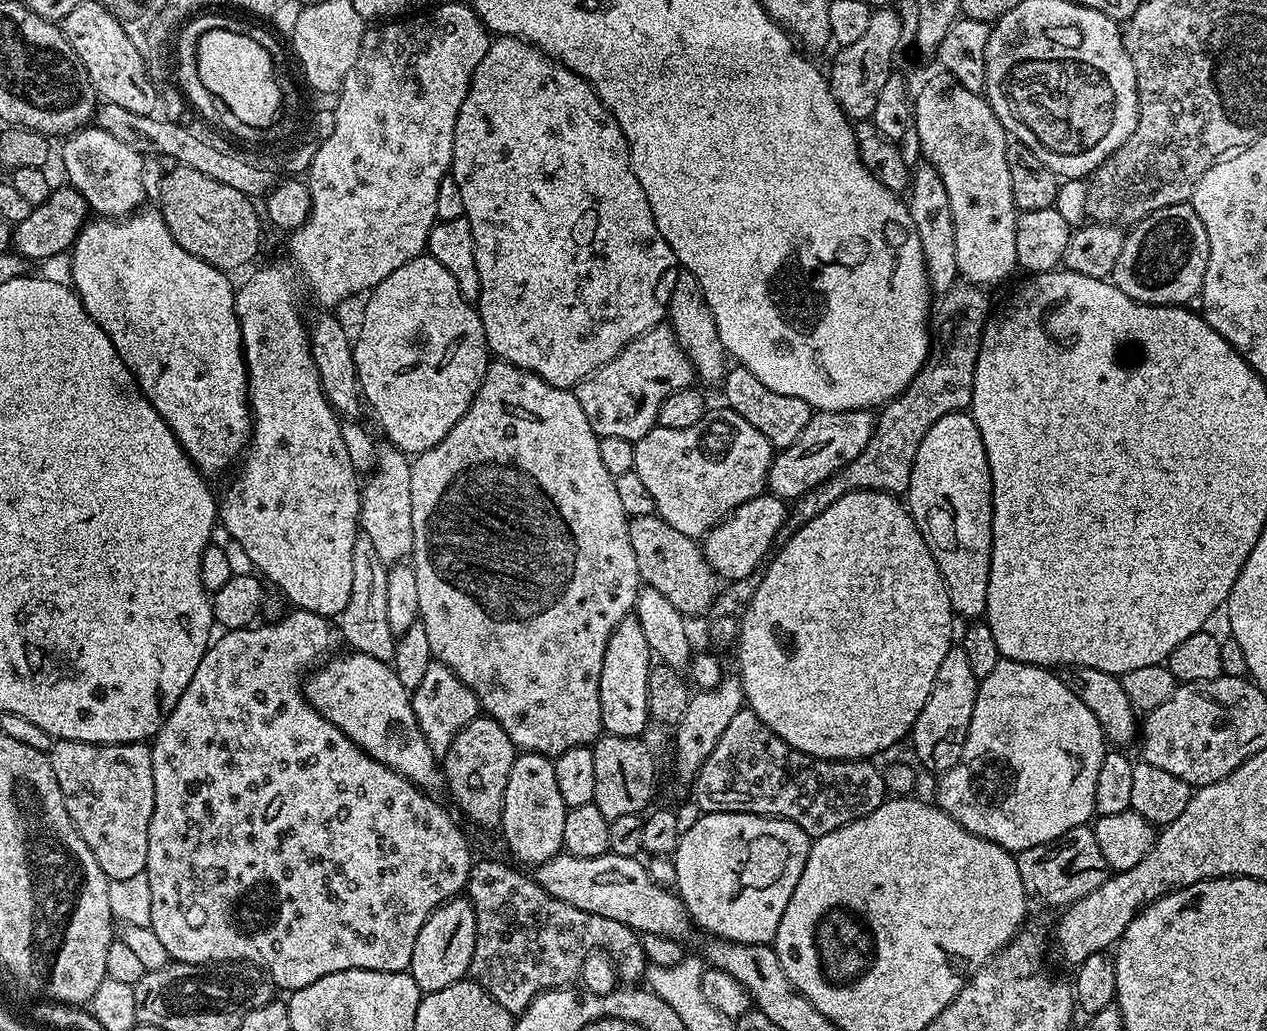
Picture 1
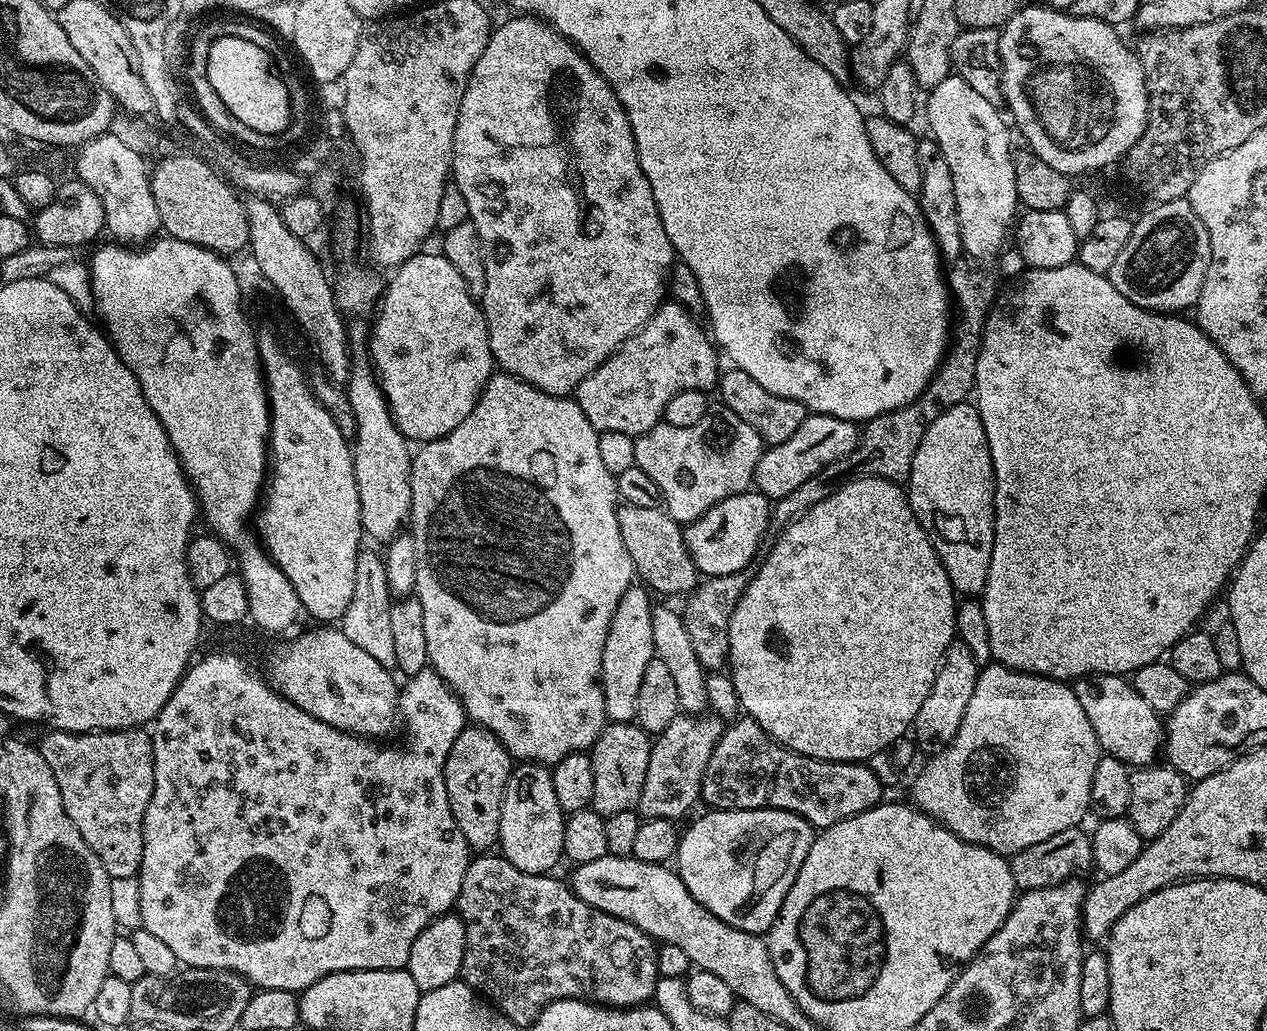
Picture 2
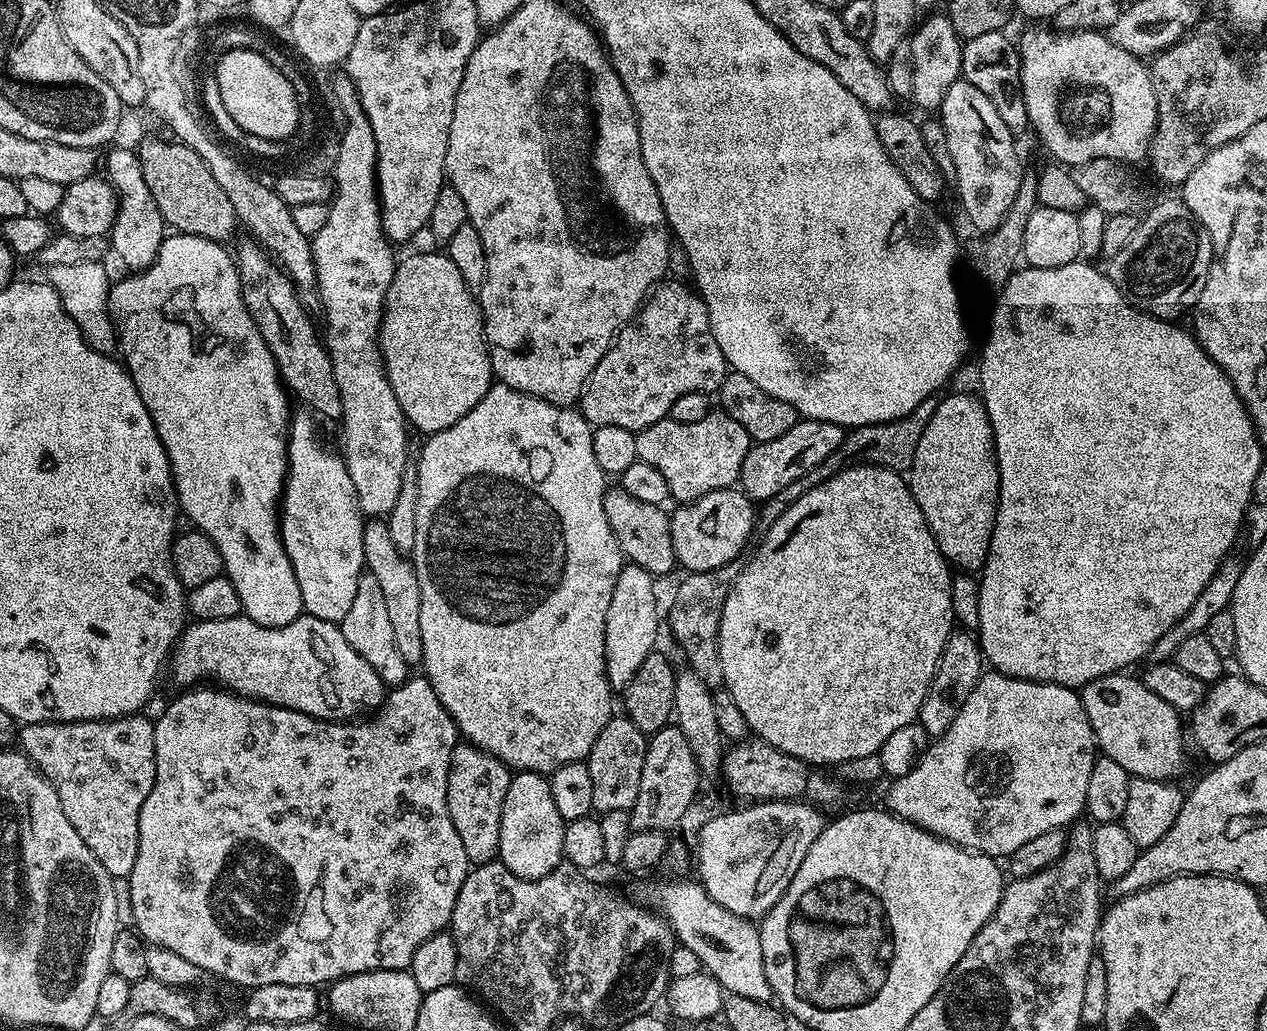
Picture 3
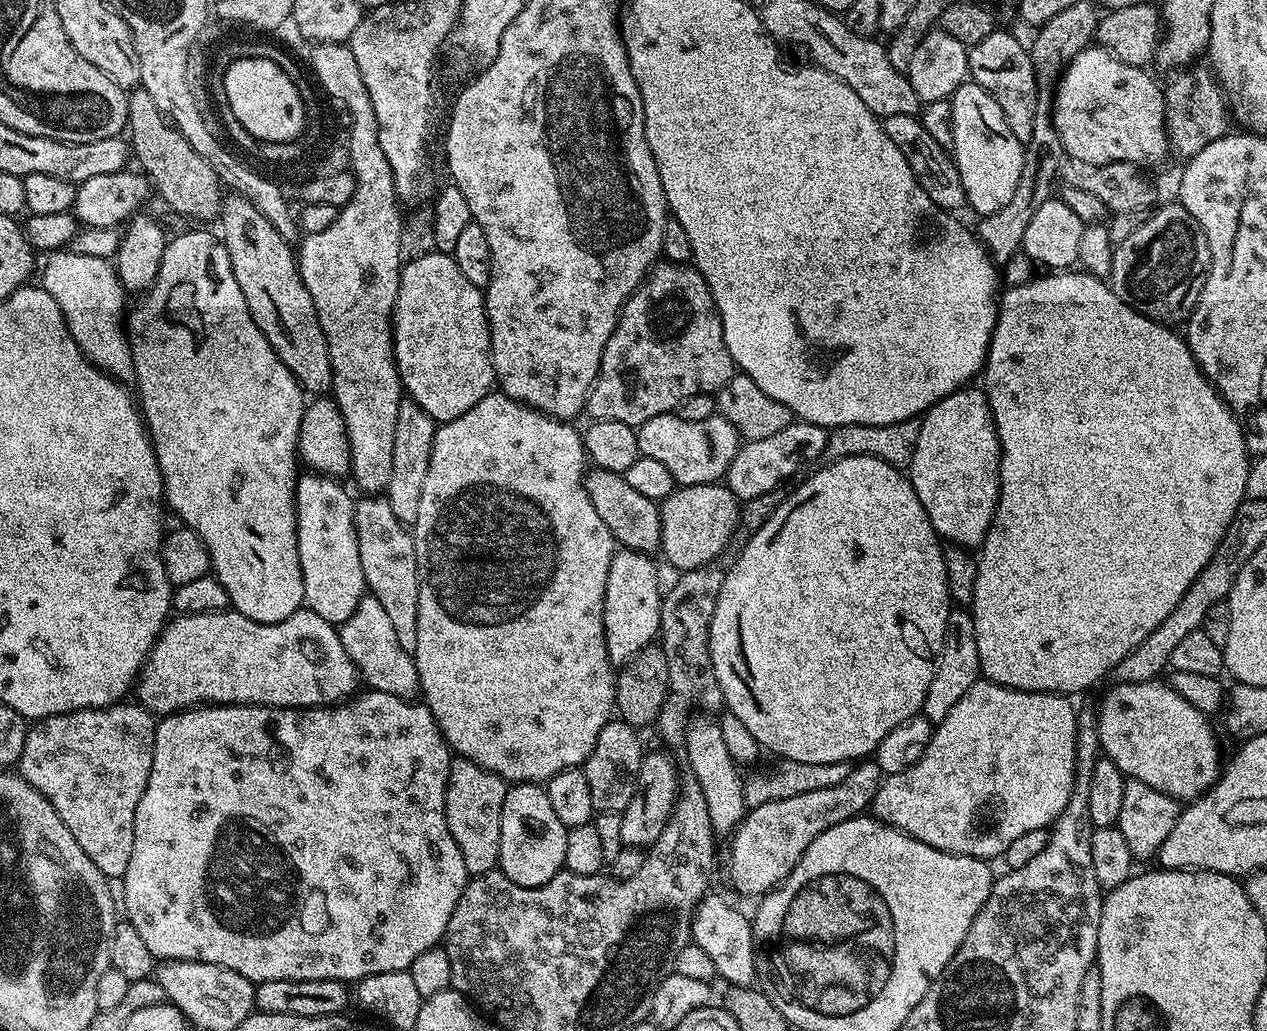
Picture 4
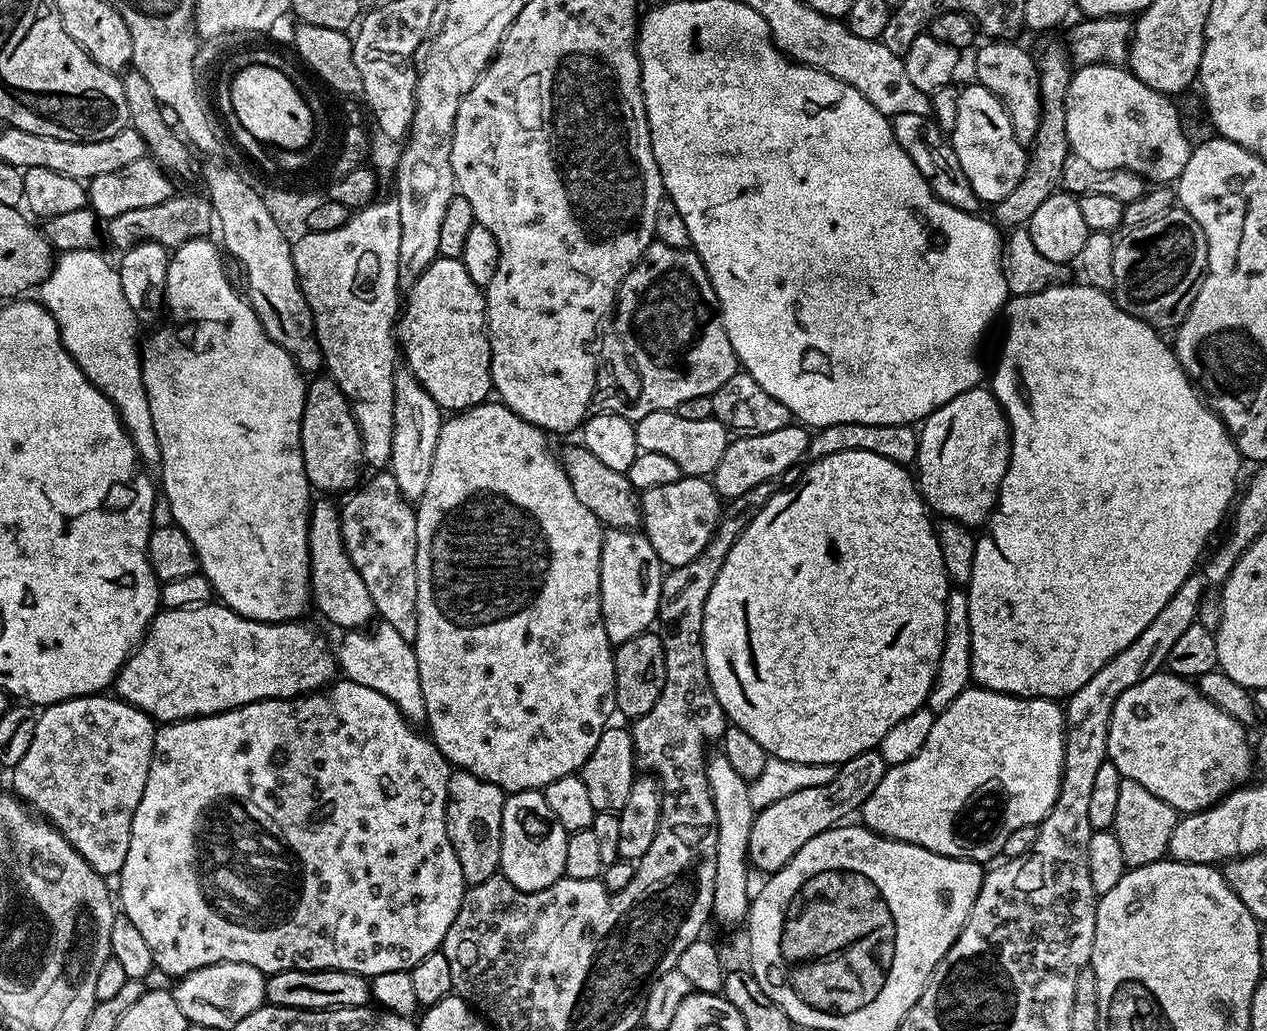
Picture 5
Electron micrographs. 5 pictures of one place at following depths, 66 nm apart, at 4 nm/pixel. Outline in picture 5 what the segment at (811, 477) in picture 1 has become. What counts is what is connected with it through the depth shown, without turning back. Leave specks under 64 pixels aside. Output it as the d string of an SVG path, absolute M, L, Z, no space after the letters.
M796 422L770 434L737 435L729 443L726 454L722 454L722 462L718 462L715 472L710 477L716 492L725 501L736 502L746 494L746 490L754 490L754 486L775 481L775 476L790 471L807 454L808 435L809 429Z

